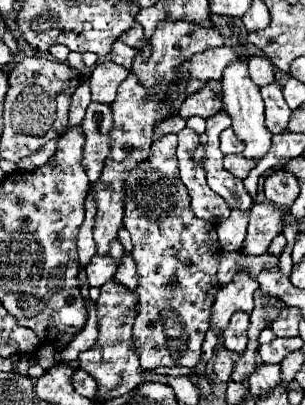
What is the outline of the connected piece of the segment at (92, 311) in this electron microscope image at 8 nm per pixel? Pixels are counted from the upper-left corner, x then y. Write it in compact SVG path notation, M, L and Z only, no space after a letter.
M80 285L82 287L82 297L88 303L88 323L84 331L80 331L76 337L61 352L62 361L70 362L76 360L78 355L83 351L88 351L94 347L98 341L98 317L96 317L96 305L88 297L90 285Z

